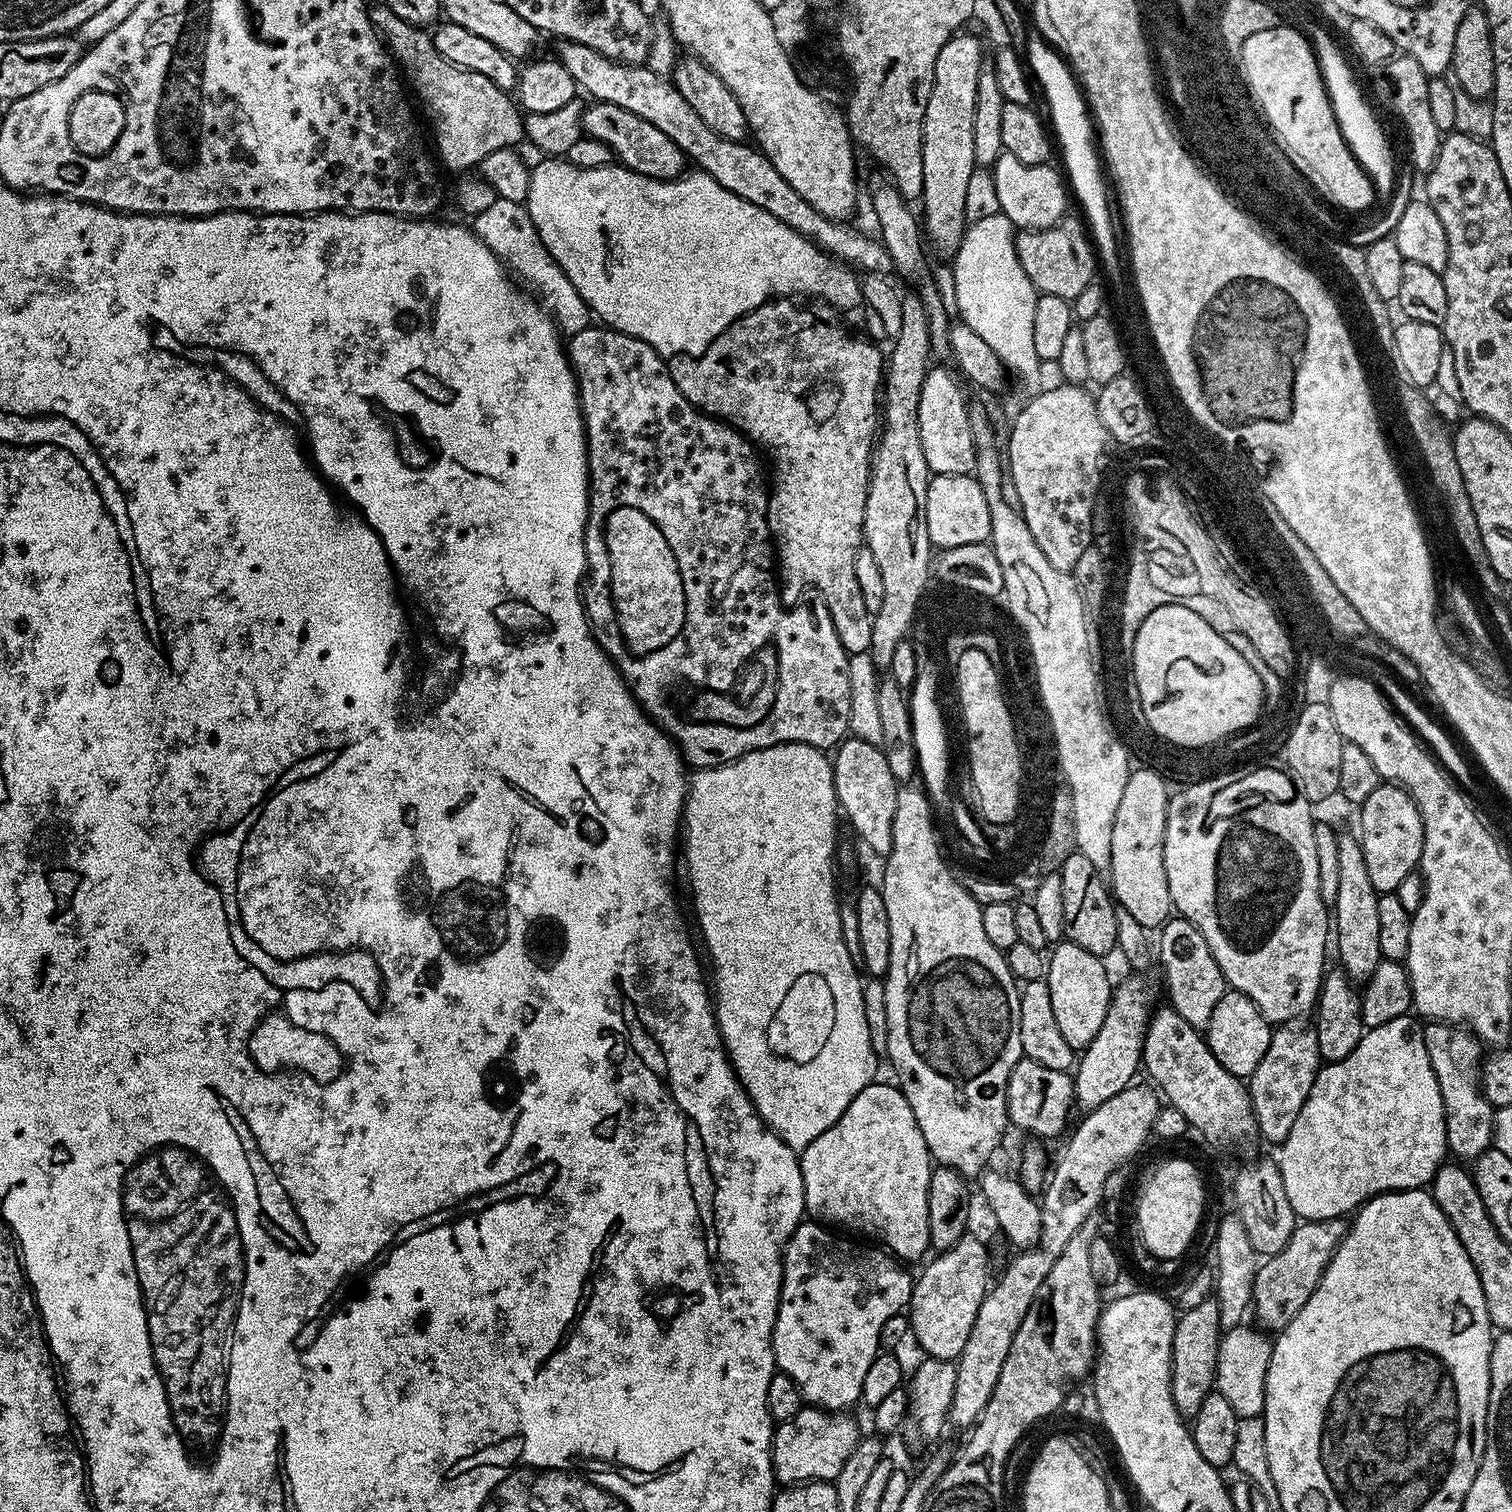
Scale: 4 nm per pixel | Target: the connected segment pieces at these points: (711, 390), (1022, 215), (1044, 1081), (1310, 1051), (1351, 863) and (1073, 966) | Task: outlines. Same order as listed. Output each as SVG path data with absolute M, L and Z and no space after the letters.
M773 298L753 312L738 318L701 356L691 356L683 352L667 357L666 363L670 378L674 378L674 386L685 398L702 412L715 416L718 420L739 428L753 445L768 451L772 464L776 467L777 484L771 489L768 497L768 530L773 537L780 536L778 544L778 560L784 564L797 564L800 576L809 580L820 591L819 599L830 610L830 618L834 622L834 630L842 642L842 646L850 654L867 652L872 646L873 617L866 610L866 602L862 602L862 590L858 590L858 578L854 578L854 562L862 550L864 539L864 507L868 497L868 481L870 479L870 461L874 455L874 437L878 432L878 397L882 392L882 377L886 372L886 356L880 353L876 344L863 340L860 336L851 336L840 324L827 320L824 316L815 316L808 308L799 308L799 303L788 298Z
M1001 151L996 163L991 165L990 173L997 191L998 206L1003 218L1009 220L1020 230L1035 230L1037 228L1049 228L1059 224L1065 219L1068 208L1070 192L1066 187L1066 180L1059 172L1052 169L1051 163L1027 164L1018 162L1009 152Z
M1021 1058L1014 1066L1006 1088L1009 1125L1036 1136L1056 1136L1064 1127L1069 1127L1068 1115L1074 1112L1075 1099L1076 1085L1068 1072L1050 1070L1050 1066Z
M1280 1026L1273 1031L1270 1046L1266 1054L1262 1054L1262 1062L1258 1062L1246 1080L1256 1115L1256 1131L1273 1146L1283 1144L1286 1134L1290 1134L1290 1126L1294 1126L1298 1119L1298 1113L1310 1094L1310 1086L1314 1086L1314 1078L1322 1067L1315 1031L1299 1032L1292 1027L1296 1026Z
M1338 835L1338 898L1334 909L1334 948L1340 955L1339 967L1353 982L1366 982L1381 962L1378 946L1378 902L1370 870L1366 870L1364 848L1355 835Z
M1060 942L1051 952L1047 957L1046 977L1050 990L1050 1006L1054 1006L1054 1018L1058 1022L1058 1030L1062 1030L1062 1038L1066 1038L1073 1050L1083 1050L1090 1046L1090 1042L1094 1042L1094 1034L1102 1030L1114 984L1108 981L1108 972L1104 969L1105 961L1090 954L1090 950L1082 950L1082 946L1077 944Z

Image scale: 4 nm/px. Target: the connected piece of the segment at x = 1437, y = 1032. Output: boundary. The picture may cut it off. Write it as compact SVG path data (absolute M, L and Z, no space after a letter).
M1428 1022L1423 1025L1424 1041L1426 1042L1426 1054L1430 1054L1430 1066L1434 1070L1434 1078L1438 1078L1438 1090L1442 1094L1442 1106L1444 1107L1444 1121L1446 1122L1446 1148L1452 1152L1457 1161L1475 1162L1488 1148L1493 1147L1492 1122L1494 1109L1492 1103L1484 1096L1484 1090L1480 1087L1478 1065L1482 1060L1481 1045L1477 1043L1467 1028L1458 1024L1445 1024L1443 1022Z

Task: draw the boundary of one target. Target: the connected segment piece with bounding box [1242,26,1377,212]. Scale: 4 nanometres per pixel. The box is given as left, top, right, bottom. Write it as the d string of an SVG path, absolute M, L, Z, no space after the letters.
M1279 26L1259 31L1248 40L1248 48L1242 49L1242 71L1248 72L1248 84L1258 98L1255 107L1289 162L1315 185L1329 205L1364 212L1377 199L1376 189L1340 133L1316 53L1305 33L1296 28Z

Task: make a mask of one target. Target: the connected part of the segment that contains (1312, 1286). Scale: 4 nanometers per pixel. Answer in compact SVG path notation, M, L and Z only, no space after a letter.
M1344 1218L1297 1223L1294 1234L1290 1234L1290 1242L1286 1242L1286 1246L1282 1246L1278 1254L1267 1257L1259 1265L1253 1282L1250 1308L1253 1313L1256 1311L1255 1323L1261 1329L1272 1334L1279 1333L1296 1317L1298 1310L1302 1310L1302 1306L1310 1302L1310 1294L1314 1294L1326 1266L1334 1258L1349 1227L1349 1221Z

